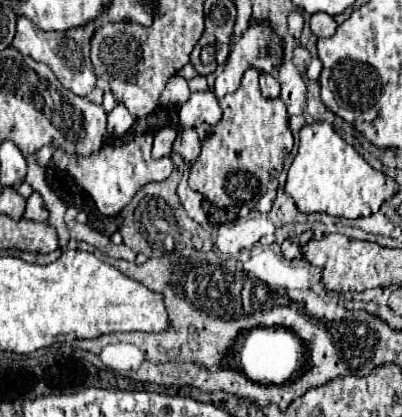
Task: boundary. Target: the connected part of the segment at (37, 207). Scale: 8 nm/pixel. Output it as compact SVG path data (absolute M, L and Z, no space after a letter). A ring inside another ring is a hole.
M34 192L28 200L26 200L26 212L24 218L28 220L36 220L36 222L46 222L48 220L48 212L44 206L44 200L38 192Z

